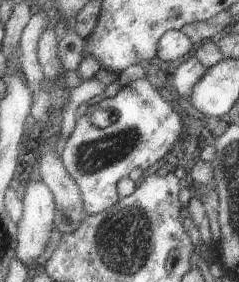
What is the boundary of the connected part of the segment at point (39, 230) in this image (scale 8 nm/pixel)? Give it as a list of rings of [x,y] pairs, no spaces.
[[[28,180],[24,192],[24,210],[22,216],[18,216],[18,260],[24,266],[32,264],[32,260],[44,252],[44,244],[56,230],[56,212],[58,202],[54,190],[50,190],[50,186],[42,180]]]

